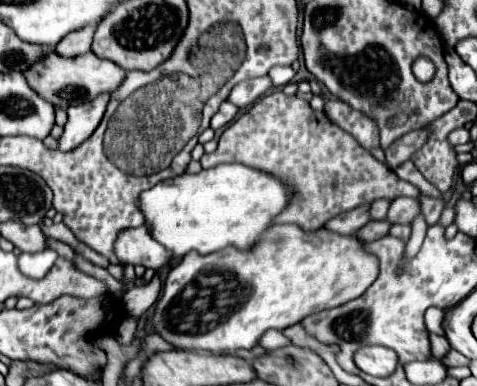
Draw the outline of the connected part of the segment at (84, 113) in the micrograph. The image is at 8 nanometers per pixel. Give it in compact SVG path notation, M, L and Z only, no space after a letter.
M102 93L92 101L86 101L82 105L74 105L68 109L68 123L64 127L64 135L60 137L62 151L70 151L78 147L94 133L94 129L102 121L108 101L110 101L110 93Z

